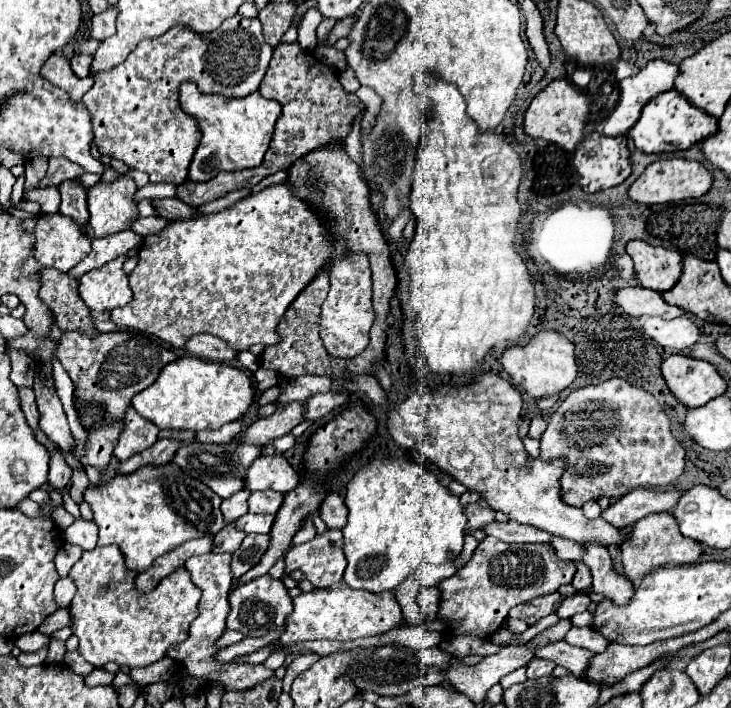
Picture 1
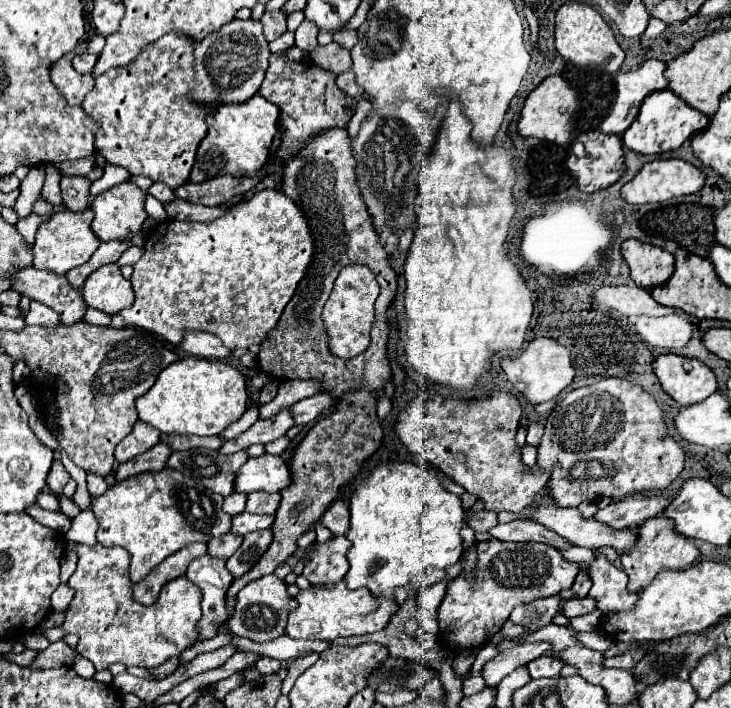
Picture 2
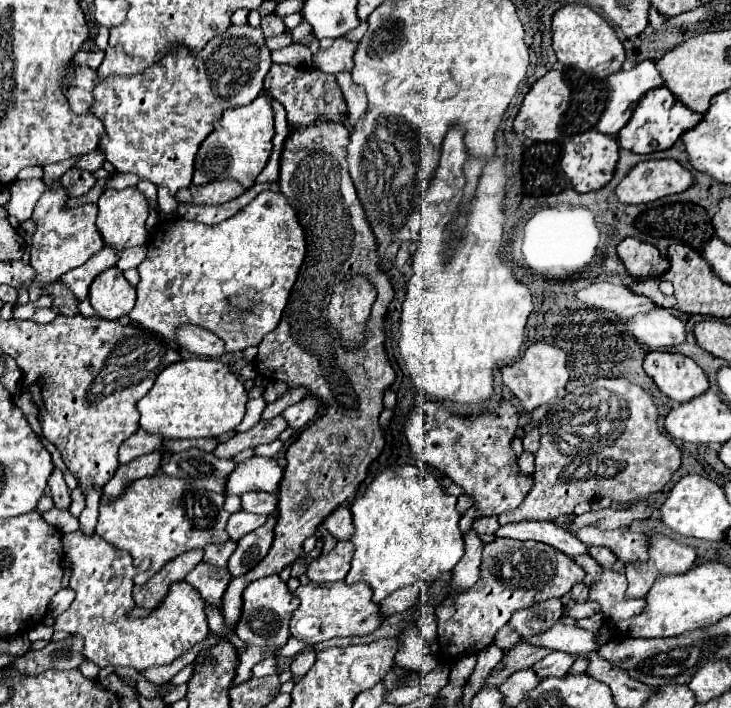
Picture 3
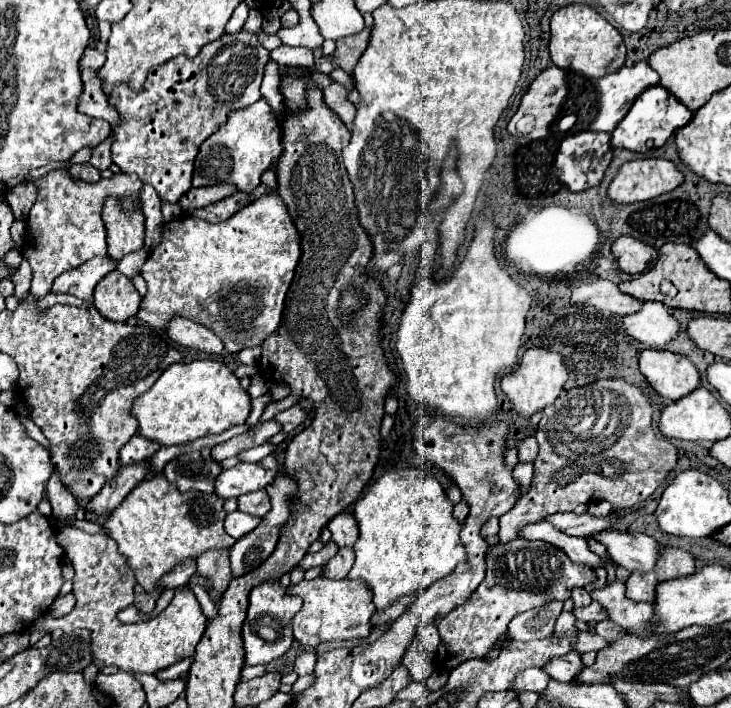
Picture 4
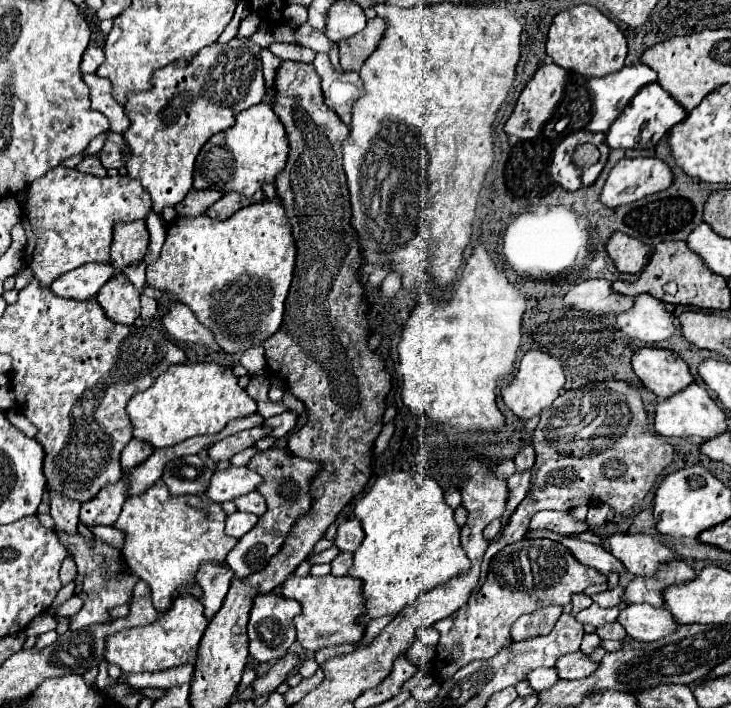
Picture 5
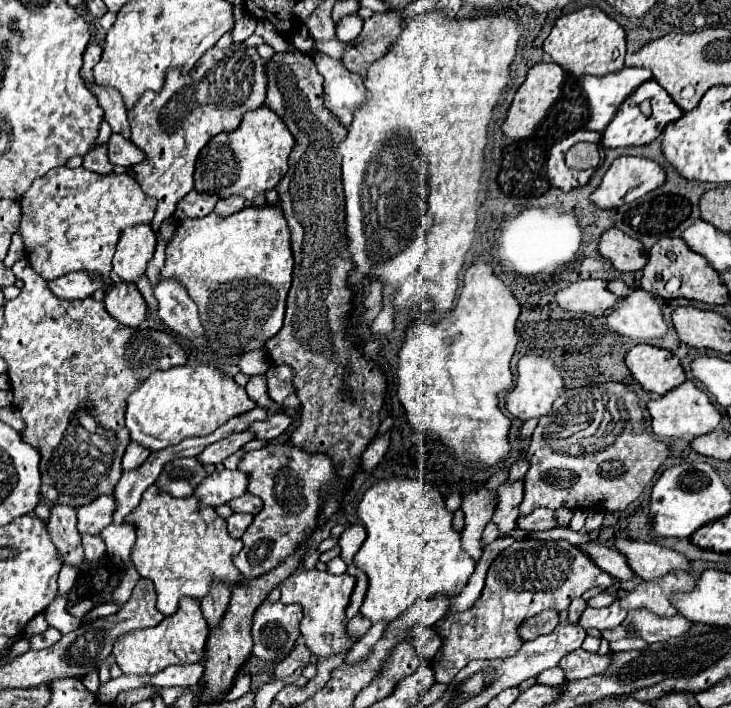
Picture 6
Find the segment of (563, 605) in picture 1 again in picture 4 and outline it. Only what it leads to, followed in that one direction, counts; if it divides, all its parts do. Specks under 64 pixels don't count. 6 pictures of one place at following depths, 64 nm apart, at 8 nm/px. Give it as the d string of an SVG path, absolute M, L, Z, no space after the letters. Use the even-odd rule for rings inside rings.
M590 602L588 606L584 606L584 608L574 608L572 610L572 614L576 616L576 620L580 620L580 622L600 622L600 620L606 620L608 616L606 616L606 610L604 608L600 608L600 604L596 604L596 602Z

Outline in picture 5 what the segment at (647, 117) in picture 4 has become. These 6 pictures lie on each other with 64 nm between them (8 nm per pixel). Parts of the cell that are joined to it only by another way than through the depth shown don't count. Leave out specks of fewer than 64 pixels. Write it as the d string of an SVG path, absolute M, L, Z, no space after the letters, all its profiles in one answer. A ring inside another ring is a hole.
M648 84L644 86L628 104L628 108L620 114L620 120L616 120L612 124L612 128L608 130L606 138L608 138L608 146L610 148L652 148L656 146L672 126L680 124L684 118L688 116L688 112L660 86L660 84Z

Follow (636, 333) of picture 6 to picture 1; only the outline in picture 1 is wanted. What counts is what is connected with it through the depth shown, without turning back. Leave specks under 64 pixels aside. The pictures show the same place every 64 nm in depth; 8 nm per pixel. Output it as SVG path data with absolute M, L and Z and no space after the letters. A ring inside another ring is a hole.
M686 316L674 318L674 320L644 318L642 328L644 328L644 334L648 334L654 342L658 342L660 346L672 346L668 350L674 350L674 352L692 348L702 334L700 326Z

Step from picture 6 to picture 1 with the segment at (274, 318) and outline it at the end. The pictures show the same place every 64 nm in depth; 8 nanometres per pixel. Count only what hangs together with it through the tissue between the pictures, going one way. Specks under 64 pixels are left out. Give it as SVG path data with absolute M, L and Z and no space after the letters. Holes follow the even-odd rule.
M288 182L284 184L272 184L256 194L250 194L246 198L242 198L240 202L236 202L234 206L222 210L222 212L216 212L216 214L208 214L208 216L200 216L200 218L194 218L194 220L176 220L172 224L168 224L164 230L160 230L158 234L152 234L152 236L146 236L142 246L140 246L140 252L138 252L138 266L136 270L130 274L130 288L134 292L134 298L126 304L126 306L120 306L120 308L114 308L110 312L110 320L114 324L118 324L120 328L132 328L132 330L140 330L140 332L146 332L146 334L154 334L158 338L162 338L164 342L172 344L174 348L182 348L190 336L194 334L212 334L212 336L218 336L222 338L224 342L228 342L232 348L236 350L248 350L250 346L254 344L278 344L280 342L280 336L276 332L276 326L280 322L280 318L284 316L284 312L288 310L288 306L296 300L296 296L320 274L320 272L328 272L328 278L330 278L330 292L328 292L328 298L324 302L324 316L320 320L320 334L324 334L324 346L328 350L328 354L332 356L340 356L340 358L350 358L350 356L356 356L360 354L366 346L368 346L368 332L370 332L370 326L374 322L374 310L372 310L372 280L370 280L370 262L368 262L368 256L364 256L364 252L342 252L338 254L336 252L336 242L338 242L338 234L332 230L334 226L334 220L326 220L322 218L318 212L314 212L312 208L308 208L308 204L304 204L300 198L294 196L292 188Z

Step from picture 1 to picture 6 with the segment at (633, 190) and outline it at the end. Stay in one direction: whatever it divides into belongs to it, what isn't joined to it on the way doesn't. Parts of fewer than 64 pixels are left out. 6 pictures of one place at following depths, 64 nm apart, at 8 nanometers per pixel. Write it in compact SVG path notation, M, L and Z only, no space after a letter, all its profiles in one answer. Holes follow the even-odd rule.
M622 156L604 174L602 184L592 194L592 202L600 208L618 208L660 188L664 182L666 172L654 160Z

